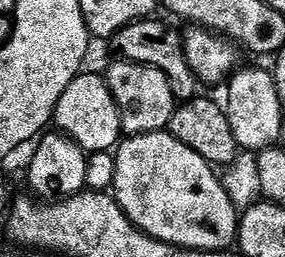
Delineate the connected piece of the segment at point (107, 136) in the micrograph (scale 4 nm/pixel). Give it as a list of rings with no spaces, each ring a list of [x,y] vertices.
[[[83,72],[74,78],[72,84],[64,88],[64,96],[60,96],[56,104],[52,122],[61,133],[90,154],[113,151],[123,137],[116,100],[101,73]]]

